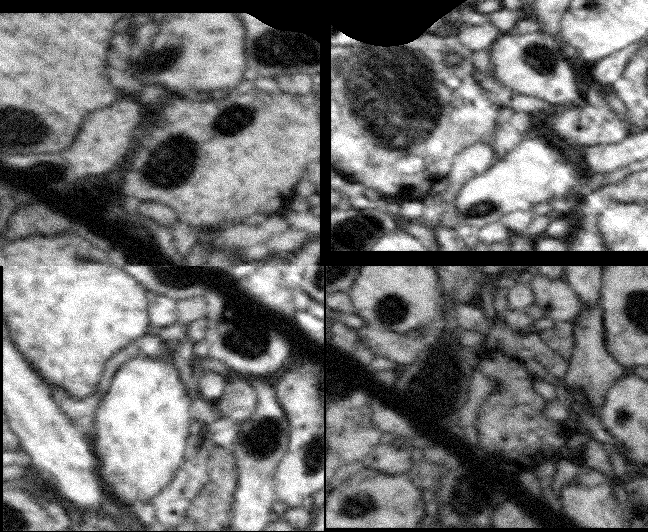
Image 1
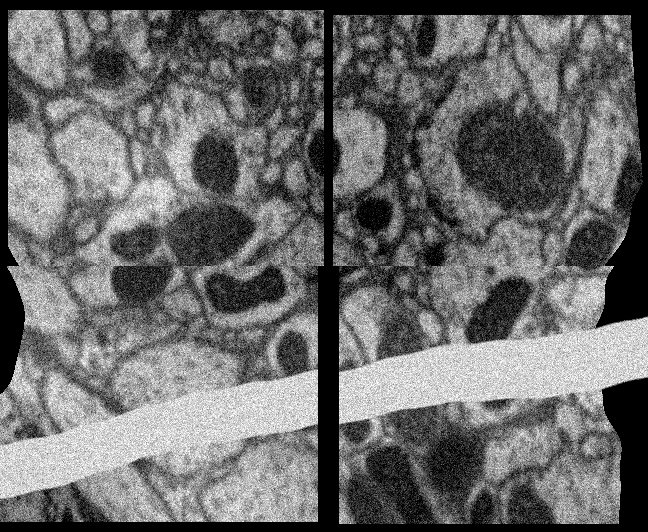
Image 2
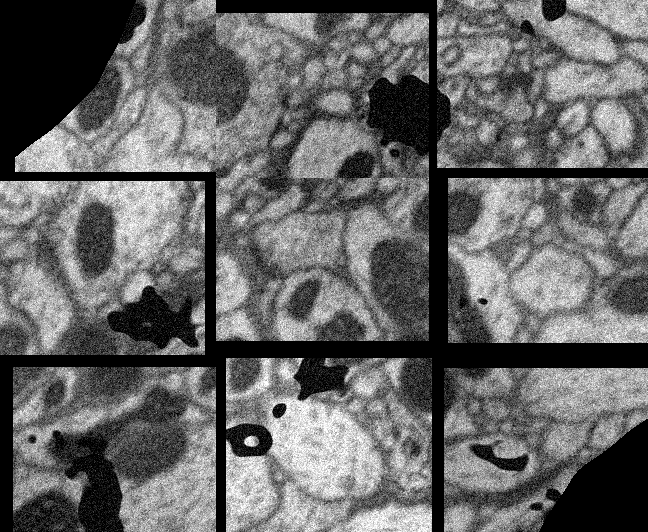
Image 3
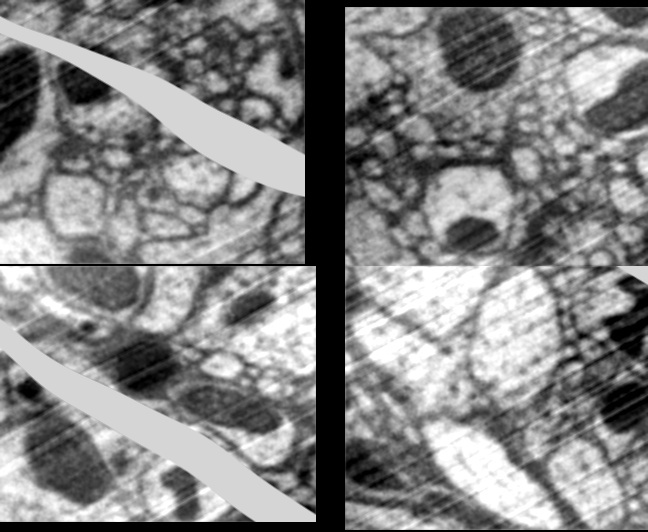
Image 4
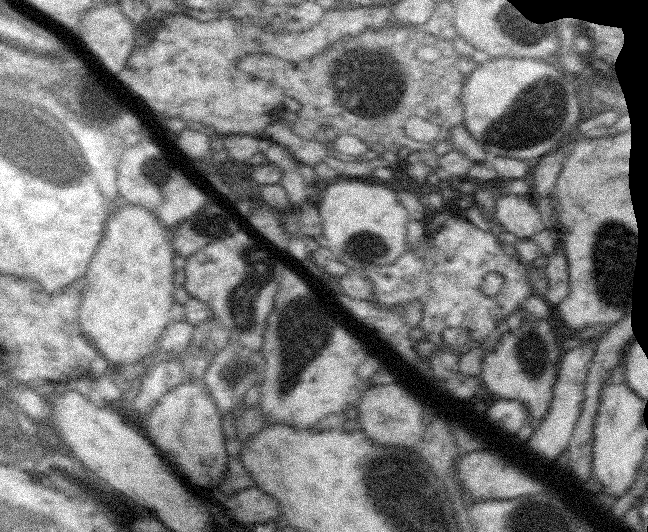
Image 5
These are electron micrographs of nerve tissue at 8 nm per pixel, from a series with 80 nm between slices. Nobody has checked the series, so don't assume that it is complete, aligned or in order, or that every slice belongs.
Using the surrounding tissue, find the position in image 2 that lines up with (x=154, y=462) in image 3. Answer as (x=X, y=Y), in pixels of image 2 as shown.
(x=361, y=515)

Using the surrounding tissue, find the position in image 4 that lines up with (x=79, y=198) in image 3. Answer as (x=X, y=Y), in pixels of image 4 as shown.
(x=275, y=272)

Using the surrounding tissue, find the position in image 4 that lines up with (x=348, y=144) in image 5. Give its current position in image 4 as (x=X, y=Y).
(x=457, y=123)

